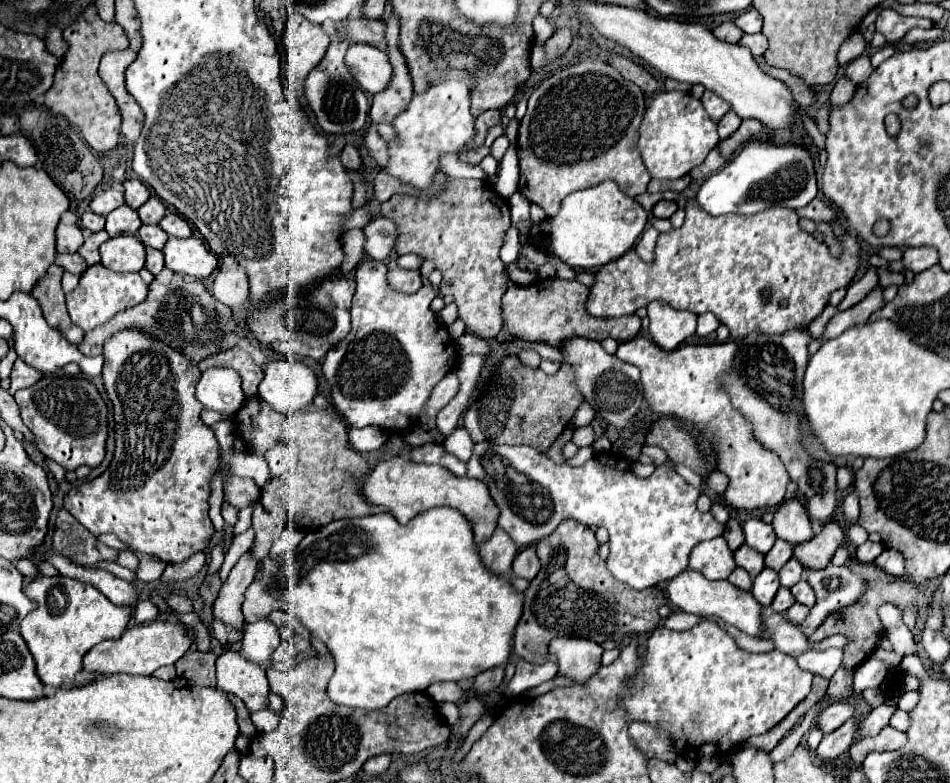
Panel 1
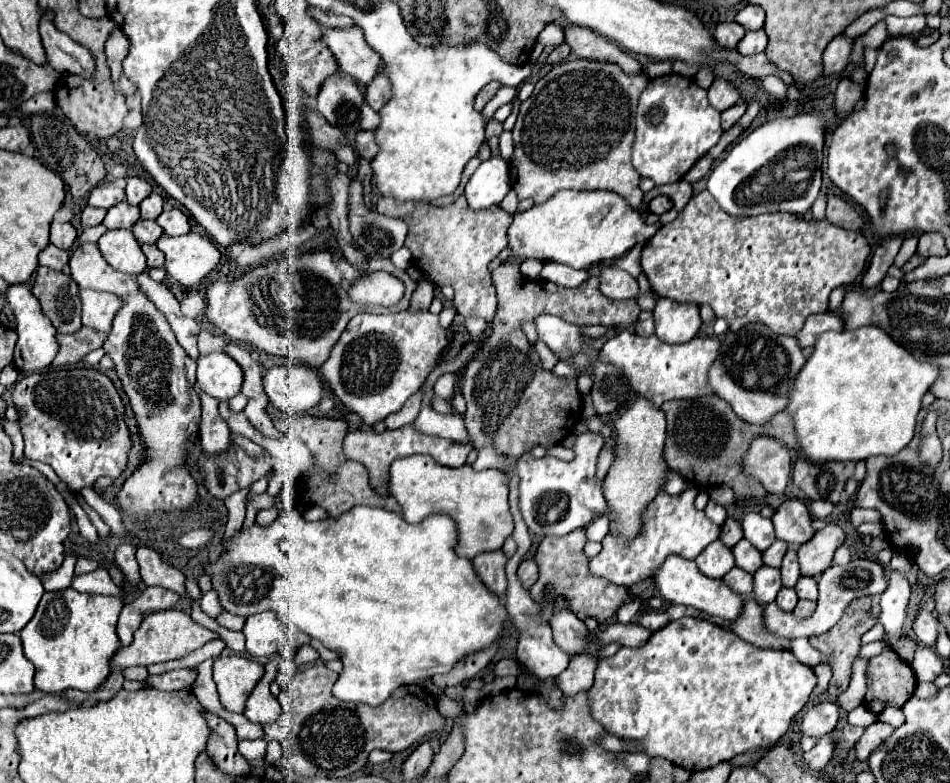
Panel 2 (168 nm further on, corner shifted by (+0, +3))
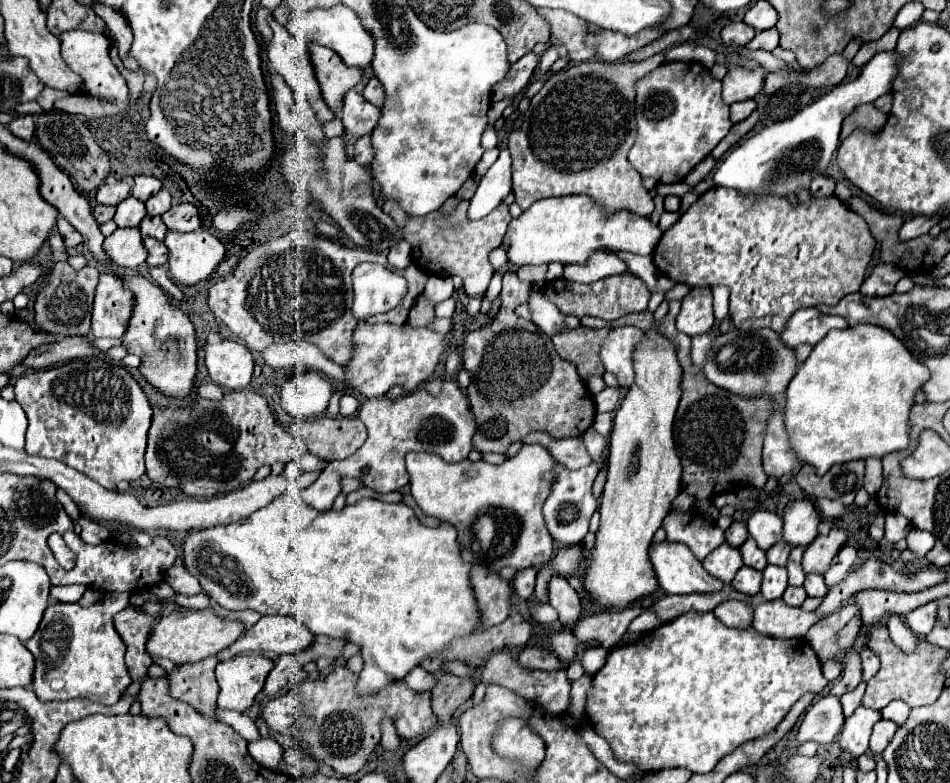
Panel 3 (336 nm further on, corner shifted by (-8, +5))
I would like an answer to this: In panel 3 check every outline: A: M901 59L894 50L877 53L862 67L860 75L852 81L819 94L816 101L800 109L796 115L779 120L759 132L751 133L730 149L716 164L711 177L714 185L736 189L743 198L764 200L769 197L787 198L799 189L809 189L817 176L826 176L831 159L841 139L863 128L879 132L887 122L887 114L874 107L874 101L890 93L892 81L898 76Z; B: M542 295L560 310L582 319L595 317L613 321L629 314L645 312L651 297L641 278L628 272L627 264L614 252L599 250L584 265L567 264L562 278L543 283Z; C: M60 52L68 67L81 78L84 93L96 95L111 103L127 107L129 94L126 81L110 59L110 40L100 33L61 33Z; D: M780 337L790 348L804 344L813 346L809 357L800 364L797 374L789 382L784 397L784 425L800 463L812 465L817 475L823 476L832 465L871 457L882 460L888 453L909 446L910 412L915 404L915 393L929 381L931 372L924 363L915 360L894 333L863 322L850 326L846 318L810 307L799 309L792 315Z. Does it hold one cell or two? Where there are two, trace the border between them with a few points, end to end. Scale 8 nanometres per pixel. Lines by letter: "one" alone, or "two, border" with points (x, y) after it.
A: two, border (872, 103), (860, 104), (842, 122), (839, 134), (841, 138)
B: two, border (627, 272), (604, 276), (589, 283), (562, 278)
C: one
D: two, border (849, 325), (840, 329), (830, 329), (813, 346)

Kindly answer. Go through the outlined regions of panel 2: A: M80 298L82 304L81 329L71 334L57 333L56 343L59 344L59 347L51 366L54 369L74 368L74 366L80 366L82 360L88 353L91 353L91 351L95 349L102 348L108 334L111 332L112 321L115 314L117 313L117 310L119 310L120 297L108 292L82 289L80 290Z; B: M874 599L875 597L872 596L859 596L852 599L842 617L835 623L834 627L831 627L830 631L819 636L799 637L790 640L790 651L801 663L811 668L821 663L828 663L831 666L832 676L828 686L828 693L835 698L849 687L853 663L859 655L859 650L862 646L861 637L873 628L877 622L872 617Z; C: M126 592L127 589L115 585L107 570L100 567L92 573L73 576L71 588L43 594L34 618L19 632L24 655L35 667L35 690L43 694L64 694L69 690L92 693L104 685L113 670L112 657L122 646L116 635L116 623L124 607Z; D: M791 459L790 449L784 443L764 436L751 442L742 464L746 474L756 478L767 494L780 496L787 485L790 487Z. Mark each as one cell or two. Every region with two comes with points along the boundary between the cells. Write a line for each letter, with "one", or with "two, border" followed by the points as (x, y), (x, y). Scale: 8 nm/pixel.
A: two, border (82, 326), (90, 326), (107, 334)
B: two, border (808, 638), (808, 642), (827, 662)
C: two, border (71, 588), (79, 592), (117, 594), (122, 598)
D: one

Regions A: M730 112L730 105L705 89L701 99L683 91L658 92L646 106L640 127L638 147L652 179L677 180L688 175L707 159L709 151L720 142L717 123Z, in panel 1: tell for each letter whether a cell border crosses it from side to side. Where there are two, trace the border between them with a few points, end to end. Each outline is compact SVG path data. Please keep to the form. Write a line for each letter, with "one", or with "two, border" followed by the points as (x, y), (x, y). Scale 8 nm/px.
A: two, border (700, 99), (699, 101), (707, 116), (716, 123)

